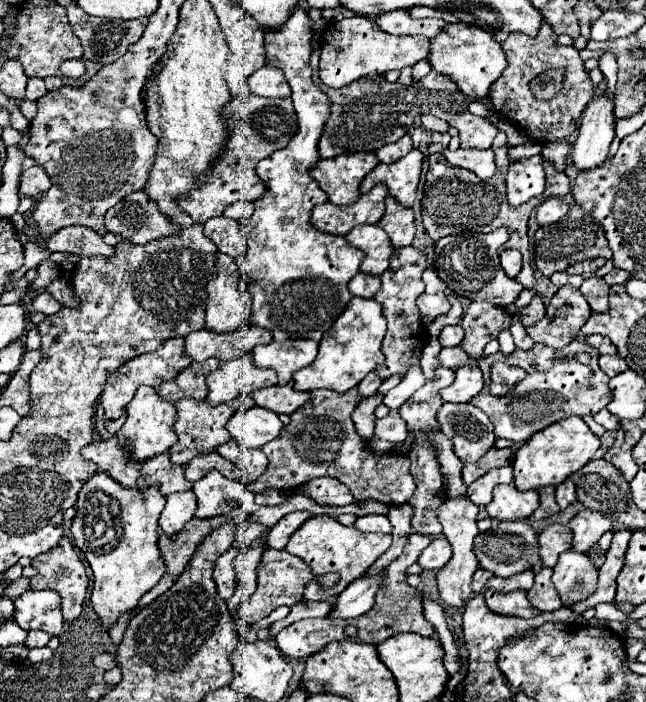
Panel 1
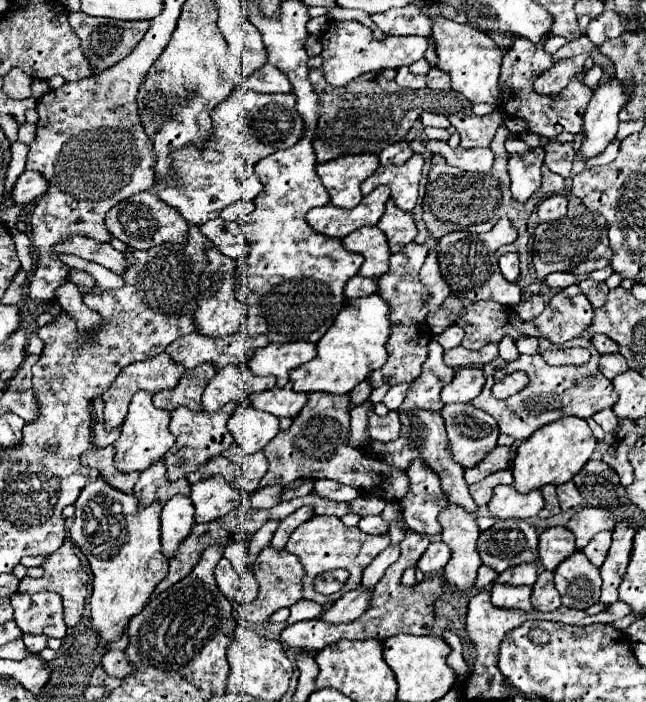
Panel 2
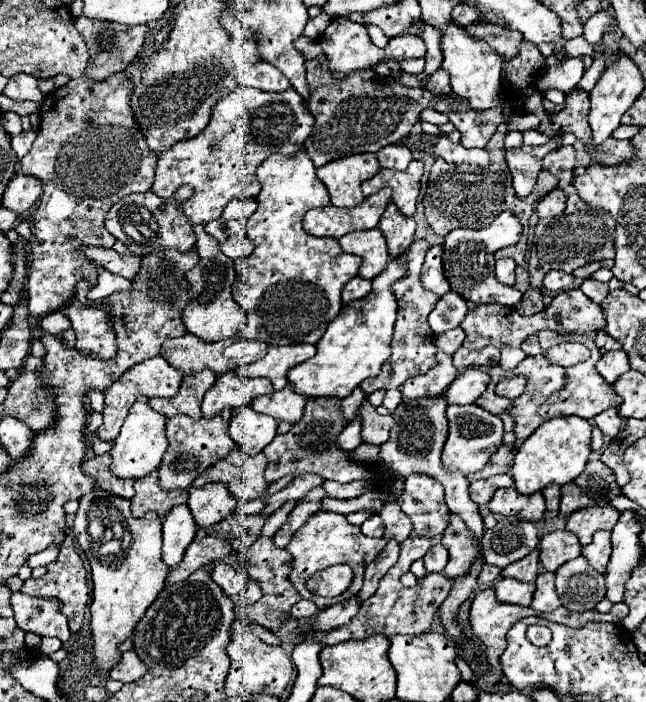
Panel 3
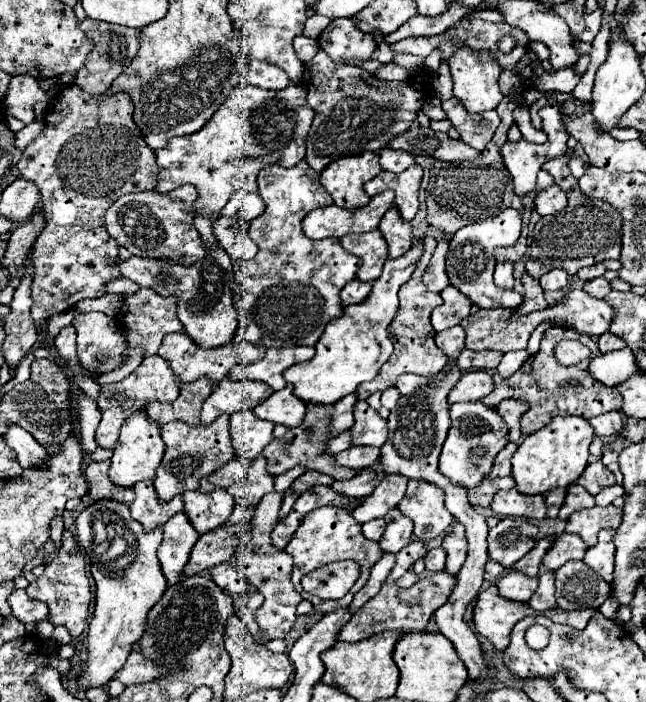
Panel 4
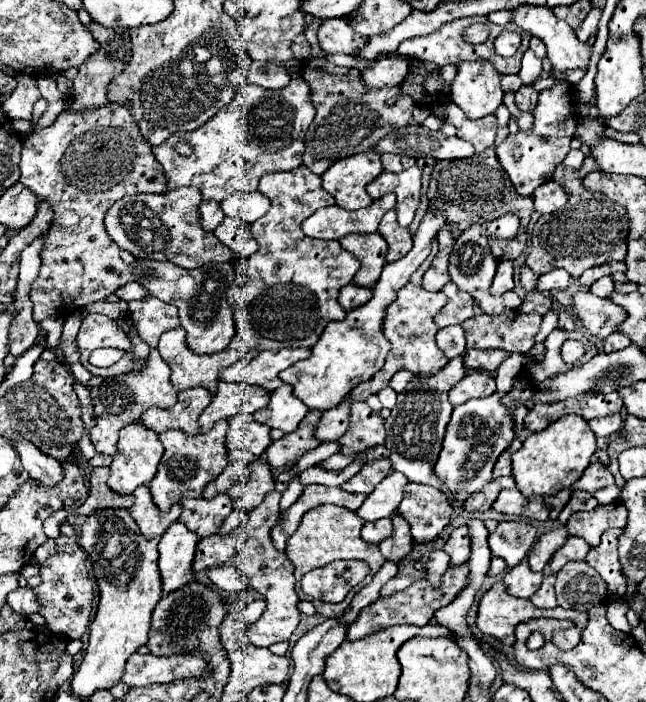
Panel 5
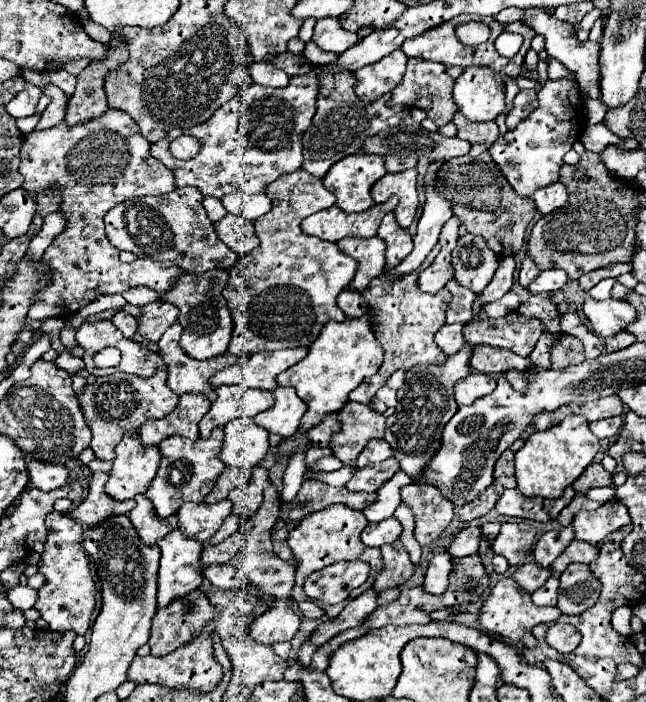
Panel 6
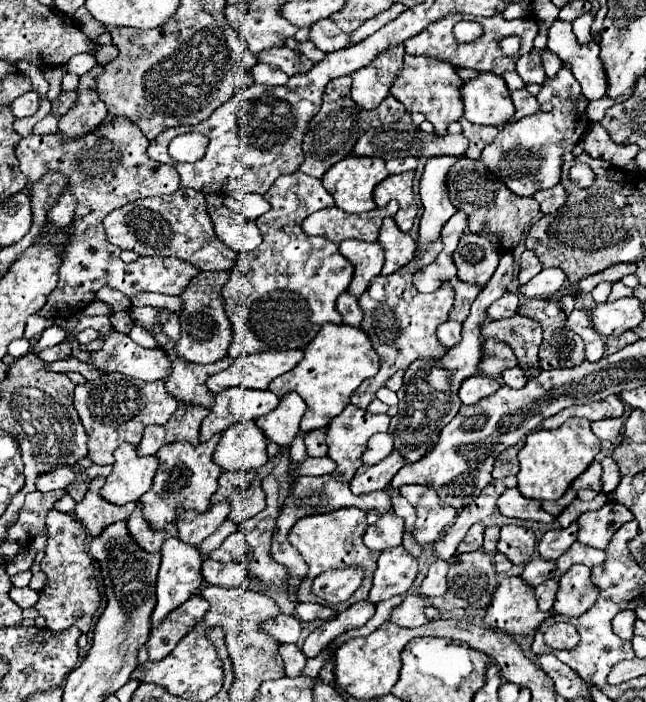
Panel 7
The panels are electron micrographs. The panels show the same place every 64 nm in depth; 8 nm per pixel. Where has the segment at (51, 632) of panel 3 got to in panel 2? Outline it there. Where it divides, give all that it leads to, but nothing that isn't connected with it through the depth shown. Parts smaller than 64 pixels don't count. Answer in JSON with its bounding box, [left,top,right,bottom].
[12,592,66,638]

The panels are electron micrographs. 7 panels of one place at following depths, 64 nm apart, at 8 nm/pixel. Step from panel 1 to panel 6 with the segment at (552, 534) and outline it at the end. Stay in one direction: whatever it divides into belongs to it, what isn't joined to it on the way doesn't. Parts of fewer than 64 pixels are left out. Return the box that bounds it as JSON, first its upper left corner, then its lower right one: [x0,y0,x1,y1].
[552,540,598,574]

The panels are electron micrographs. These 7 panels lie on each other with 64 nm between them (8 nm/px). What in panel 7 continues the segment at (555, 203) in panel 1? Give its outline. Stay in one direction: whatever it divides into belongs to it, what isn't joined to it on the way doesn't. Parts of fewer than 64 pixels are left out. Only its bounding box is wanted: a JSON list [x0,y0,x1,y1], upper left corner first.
[534,184,566,214]

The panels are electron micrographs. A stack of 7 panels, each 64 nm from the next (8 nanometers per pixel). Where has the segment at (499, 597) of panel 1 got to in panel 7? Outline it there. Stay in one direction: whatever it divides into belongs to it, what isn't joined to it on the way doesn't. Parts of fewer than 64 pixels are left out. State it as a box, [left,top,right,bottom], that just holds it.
[520,556,556,586]

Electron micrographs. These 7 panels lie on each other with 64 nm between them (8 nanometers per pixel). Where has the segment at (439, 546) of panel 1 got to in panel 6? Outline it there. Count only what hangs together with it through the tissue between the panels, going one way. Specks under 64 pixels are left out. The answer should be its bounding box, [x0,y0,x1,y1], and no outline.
[424,552,452,594]

